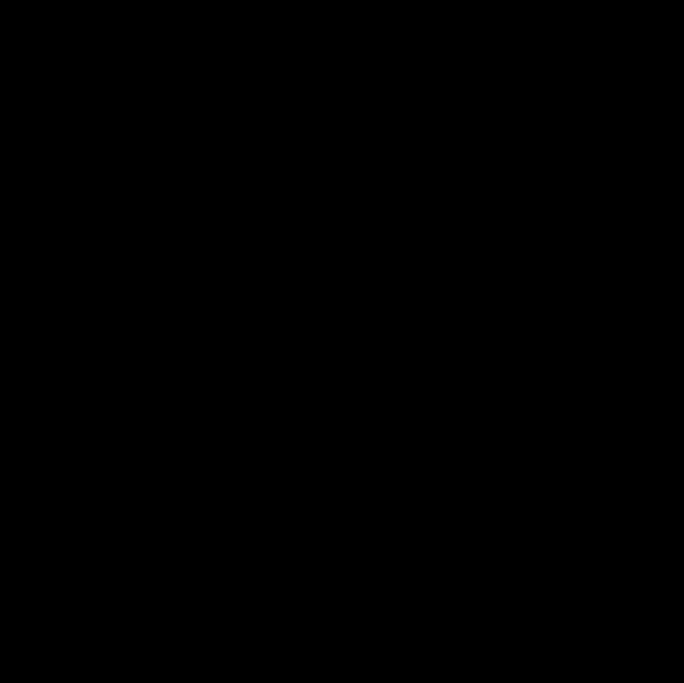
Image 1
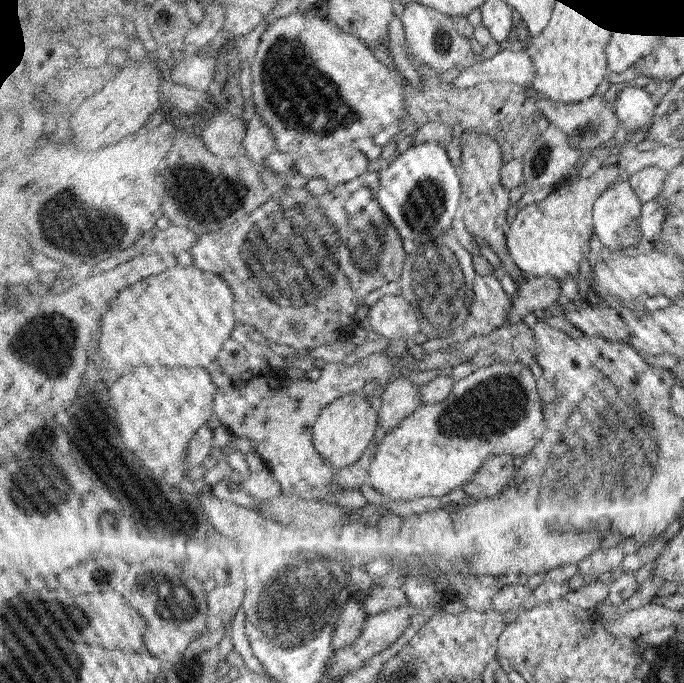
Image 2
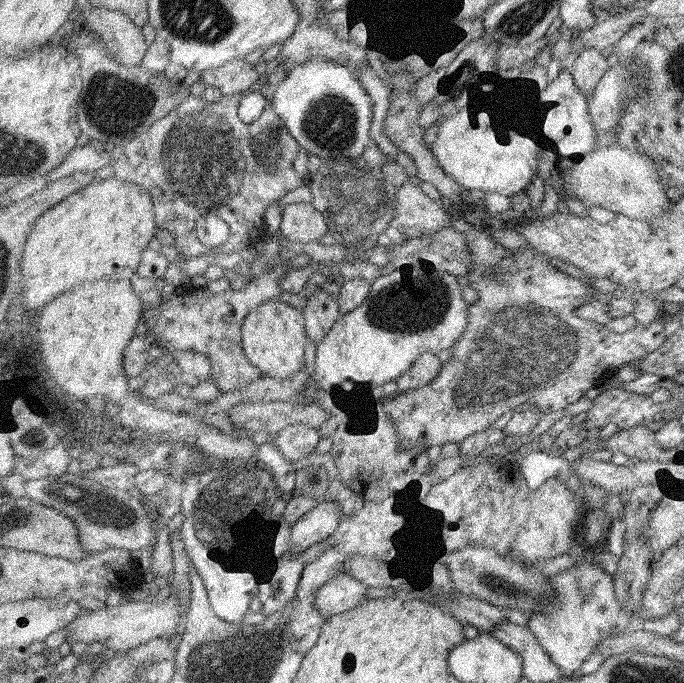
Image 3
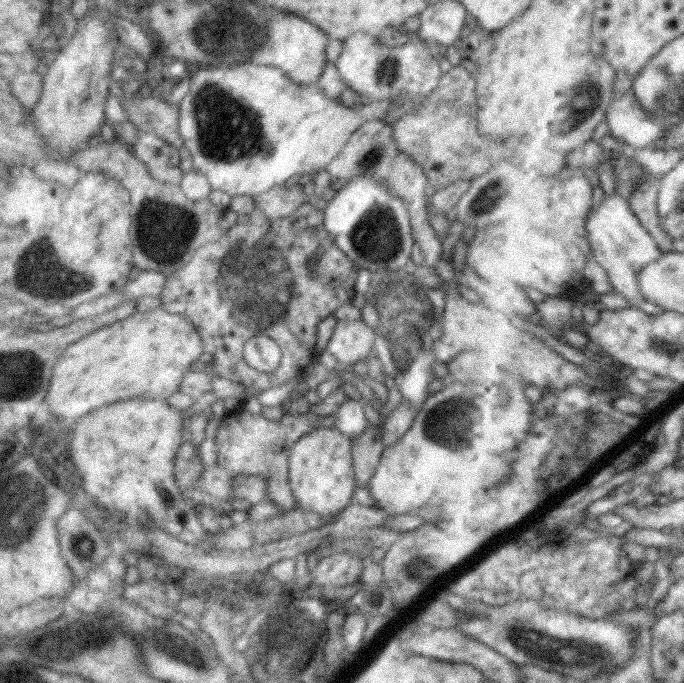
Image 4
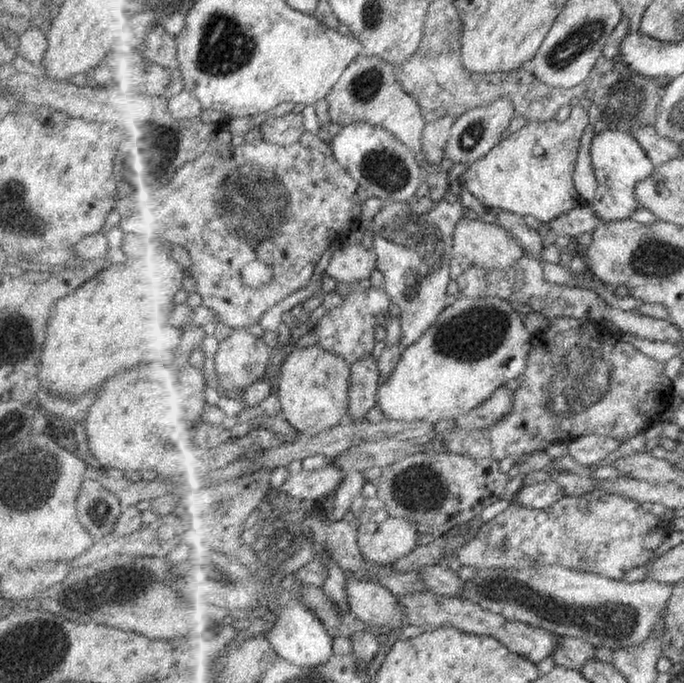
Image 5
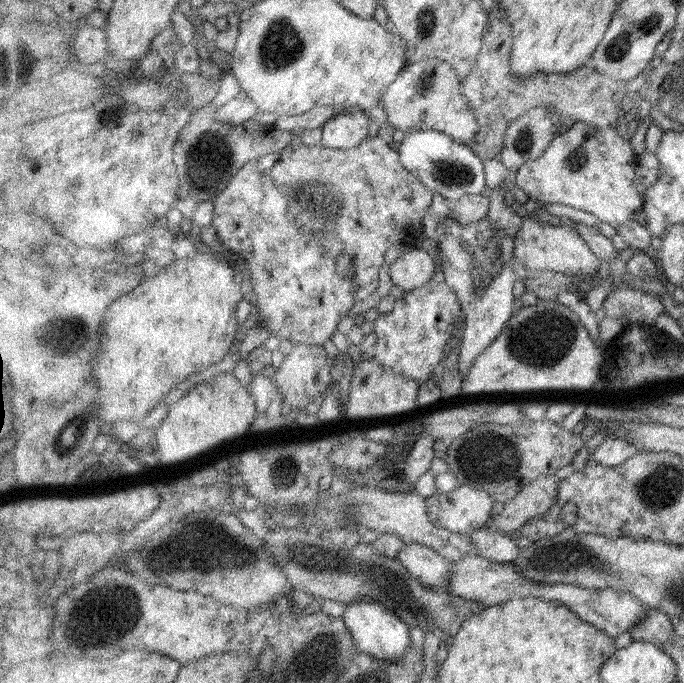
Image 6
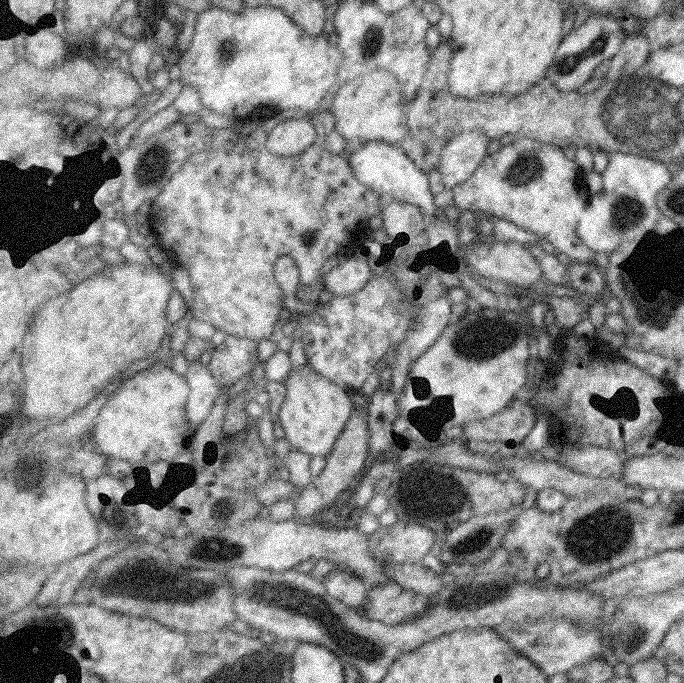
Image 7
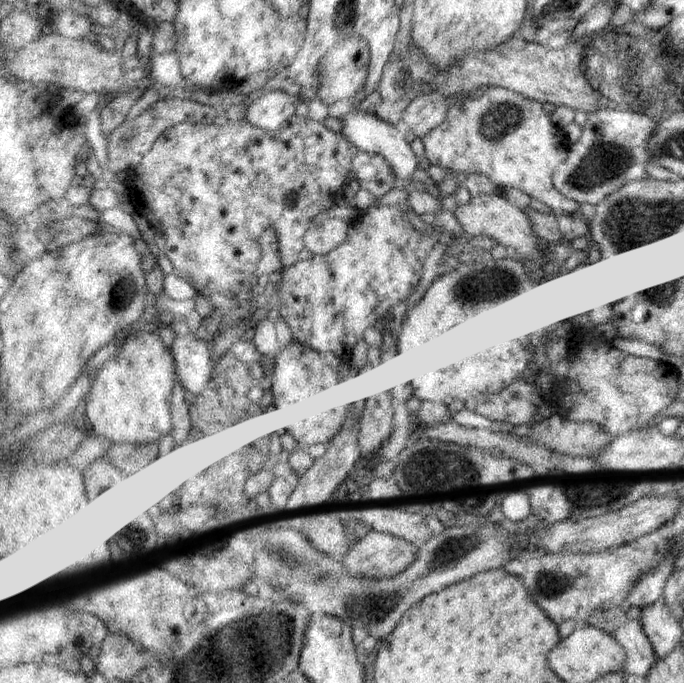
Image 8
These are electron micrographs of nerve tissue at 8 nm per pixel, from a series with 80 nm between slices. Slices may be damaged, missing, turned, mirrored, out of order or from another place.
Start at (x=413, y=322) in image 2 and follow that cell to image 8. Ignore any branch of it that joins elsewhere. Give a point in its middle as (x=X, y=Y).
(x=323, y=238)

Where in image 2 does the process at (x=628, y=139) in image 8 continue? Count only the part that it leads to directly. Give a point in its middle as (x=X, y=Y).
(x=616, y=215)

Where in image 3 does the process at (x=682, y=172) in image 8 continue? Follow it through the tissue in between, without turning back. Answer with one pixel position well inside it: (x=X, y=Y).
(x=622, y=182)

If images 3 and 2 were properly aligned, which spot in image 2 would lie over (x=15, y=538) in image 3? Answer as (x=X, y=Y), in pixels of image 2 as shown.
(x=105, y=633)

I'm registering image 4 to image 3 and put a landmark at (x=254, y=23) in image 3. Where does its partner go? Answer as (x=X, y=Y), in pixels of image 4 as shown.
(x=302, y=141)

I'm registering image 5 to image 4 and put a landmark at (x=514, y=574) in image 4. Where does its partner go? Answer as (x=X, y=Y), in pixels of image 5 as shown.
(x=533, y=544)

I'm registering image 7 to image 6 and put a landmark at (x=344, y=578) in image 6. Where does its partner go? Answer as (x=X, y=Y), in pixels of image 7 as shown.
(x=276, y=608)

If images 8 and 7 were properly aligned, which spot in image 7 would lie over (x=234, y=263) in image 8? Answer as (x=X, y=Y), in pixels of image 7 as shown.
(x=253, y=298)

